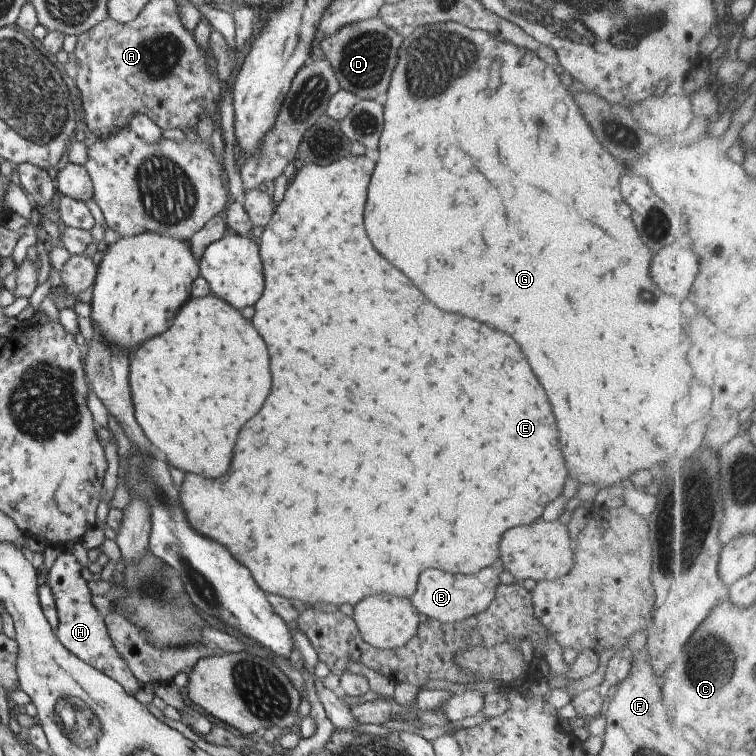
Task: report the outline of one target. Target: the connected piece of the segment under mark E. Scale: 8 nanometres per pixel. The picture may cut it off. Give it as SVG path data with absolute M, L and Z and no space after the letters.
M365 155L339 158L325 166L305 164L295 170L282 200L256 240L264 287L263 294L253 306L255 312L251 322L267 344L271 392L261 410L239 430L227 474L217 480L205 480L185 473L178 487L182 511L194 531L223 545L237 562L249 569L253 580L265 594L287 597L299 607L318 603L353 606L362 598L375 595L409 599L416 589L418 576L425 568L470 576L497 564L501 535L511 527L529 524L540 516L543 508L559 497L567 476L559 452L555 418L545 392L529 370L529 364L513 338L471 318L437 310L423 294L419 296L419 290L407 276L393 268L369 244L361 214L371 170L373 161Z

